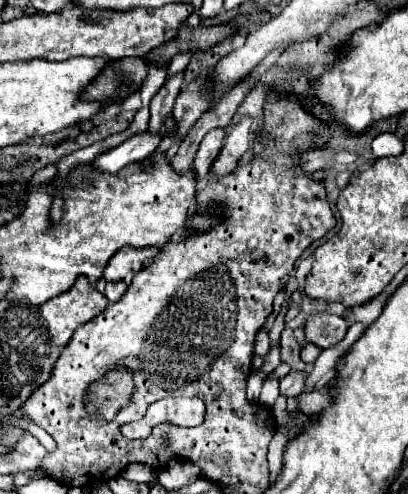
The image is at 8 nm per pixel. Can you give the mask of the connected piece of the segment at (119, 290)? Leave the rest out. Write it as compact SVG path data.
M110 281L110 283L106 283L104 295L108 297L110 303L116 303L124 295L124 291L126 291L126 283L124 281Z

